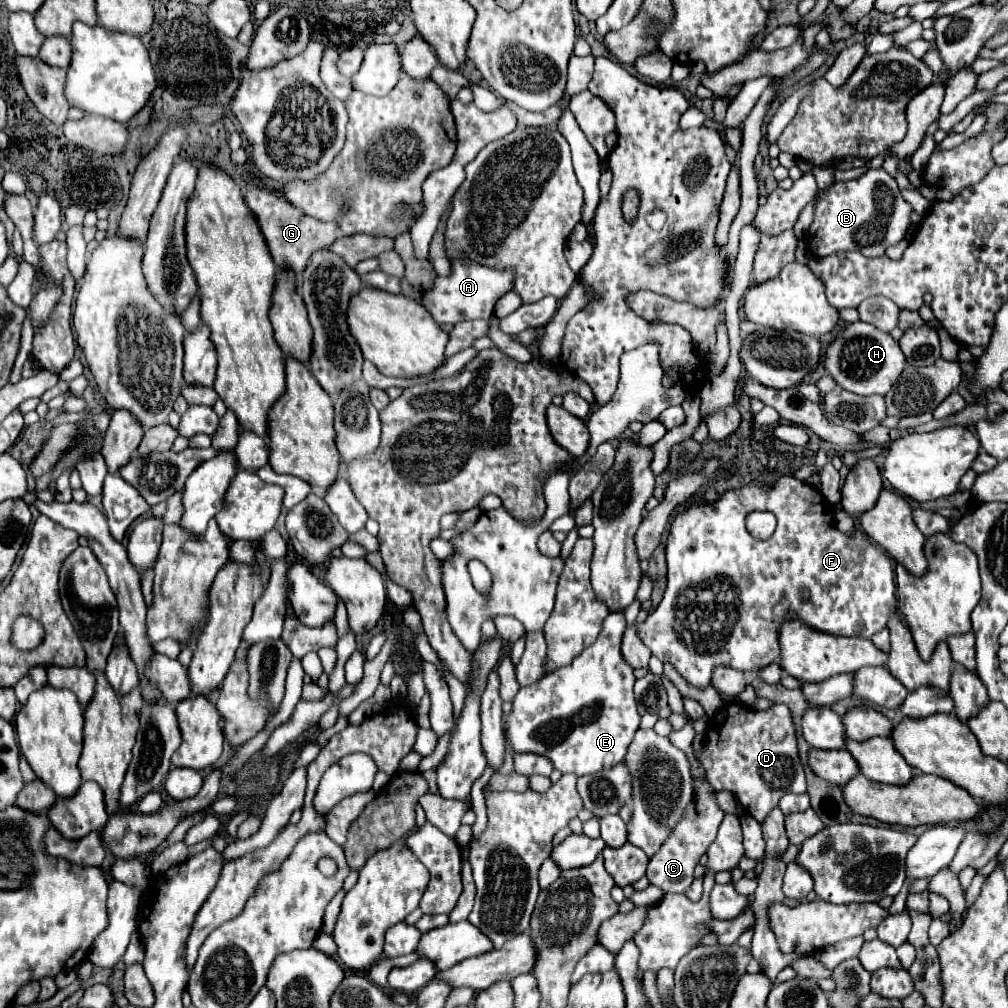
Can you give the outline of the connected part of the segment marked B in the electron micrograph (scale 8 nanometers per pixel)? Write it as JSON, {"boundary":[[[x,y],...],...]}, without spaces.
{"boundary":[[[868,170],[860,178],[834,182],[820,192],[806,242],[814,256],[858,250],[866,258],[878,258],[886,254],[886,248],[906,238],[912,226],[912,214],[914,208],[902,198],[894,178],[886,170]]]}

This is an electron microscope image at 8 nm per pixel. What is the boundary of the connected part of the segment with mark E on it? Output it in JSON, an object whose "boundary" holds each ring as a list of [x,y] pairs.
{"boundary":[[[622,612],[608,614],[602,634],[572,664],[558,668],[538,682],[520,688],[512,712],[504,716],[504,732],[512,752],[546,756],[562,774],[594,774],[624,760],[638,730],[634,702],[634,670],[622,658],[620,642],[626,628]]]}

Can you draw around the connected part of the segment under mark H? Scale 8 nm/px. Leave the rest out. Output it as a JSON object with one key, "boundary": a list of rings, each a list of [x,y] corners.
{"boundary":[[[854,322],[846,326],[844,332],[832,342],[822,362],[828,368],[830,376],[838,382],[838,386],[860,396],[884,396],[902,374],[906,358],[900,350],[900,344],[890,334],[880,332],[866,322]]]}

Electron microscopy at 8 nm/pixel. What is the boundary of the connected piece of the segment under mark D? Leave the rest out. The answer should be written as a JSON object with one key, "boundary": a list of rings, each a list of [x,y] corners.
{"boundary":[[[728,704],[708,720],[706,750],[696,756],[706,768],[708,782],[714,790],[732,792],[740,806],[756,822],[762,822],[784,794],[806,792],[804,768],[798,758],[794,732],[790,710],[784,704],[774,704],[768,710]]]}

